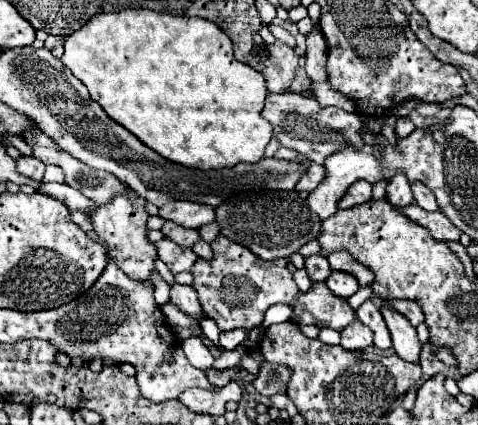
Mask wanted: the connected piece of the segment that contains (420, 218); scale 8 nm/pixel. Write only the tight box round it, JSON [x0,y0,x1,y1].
[400,203,462,241]

